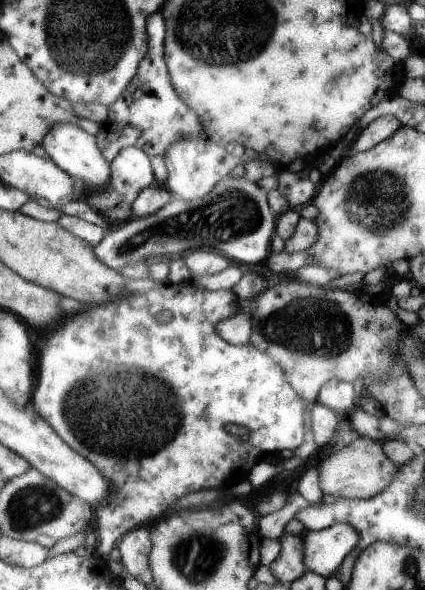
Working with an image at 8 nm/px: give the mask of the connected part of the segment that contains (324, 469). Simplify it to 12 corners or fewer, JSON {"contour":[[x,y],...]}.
{"contour":[[356,435],[320,468],[331,500],[372,498],[400,471],[385,444]]}

